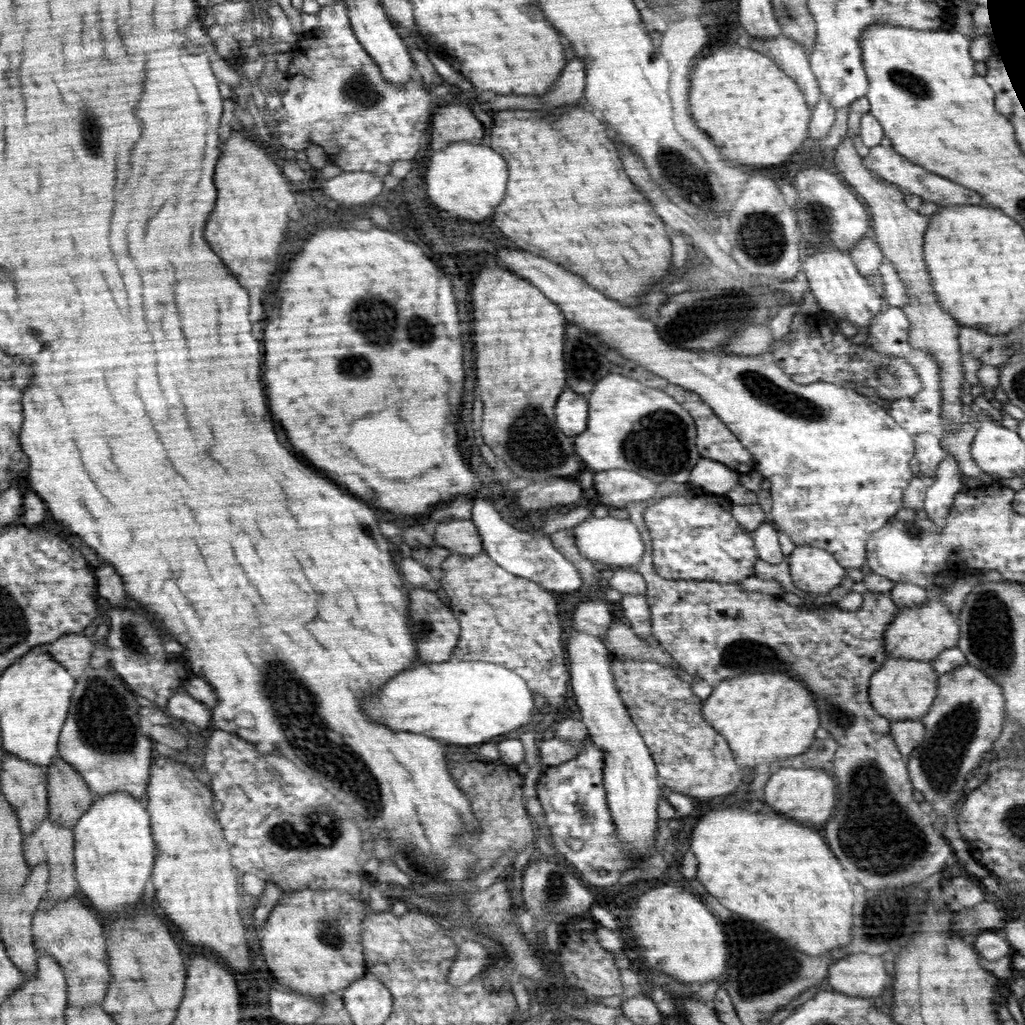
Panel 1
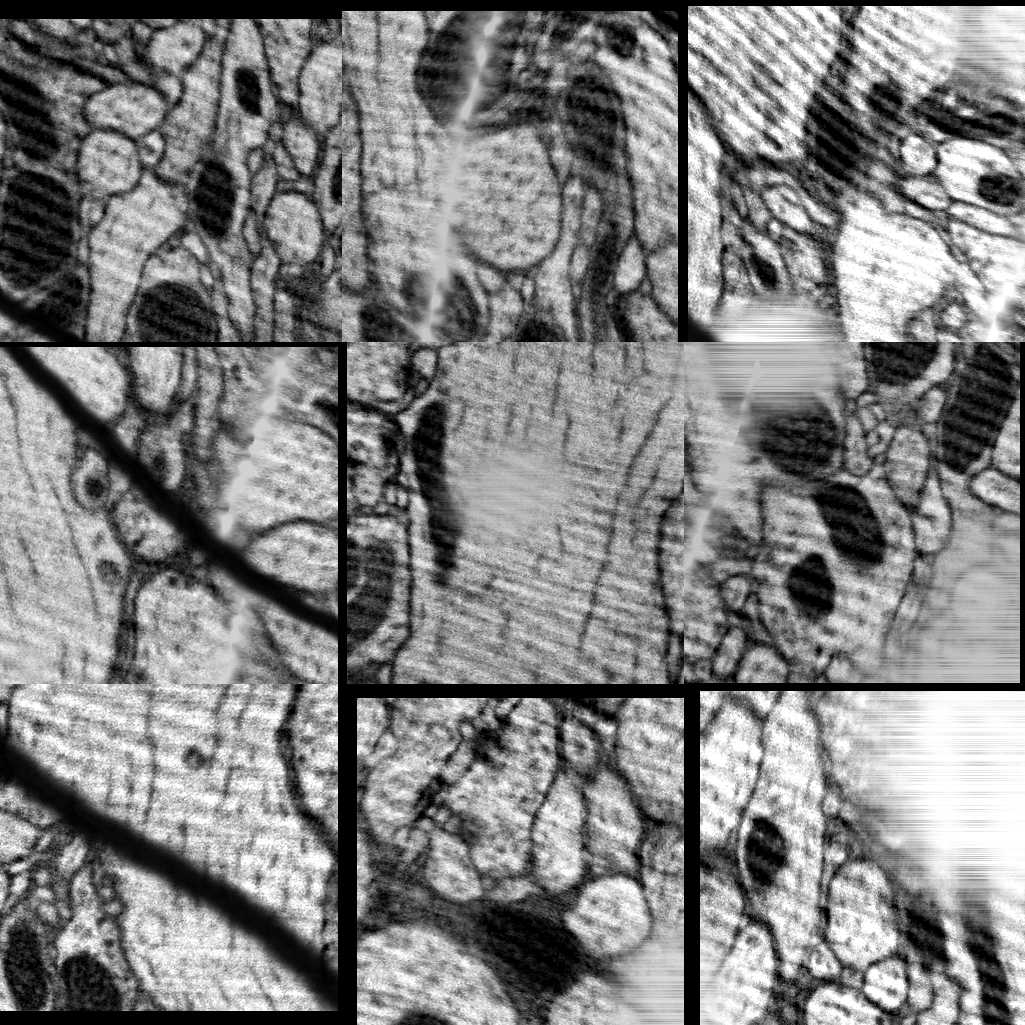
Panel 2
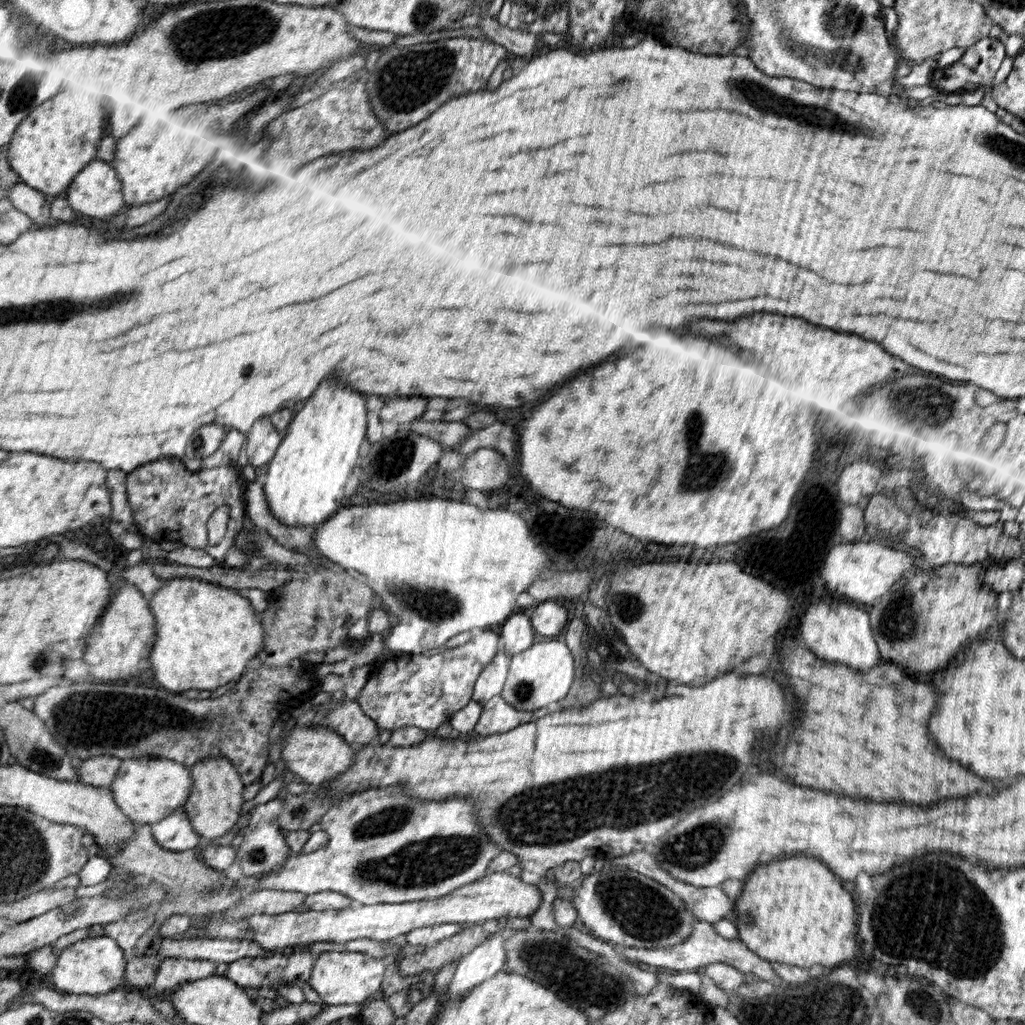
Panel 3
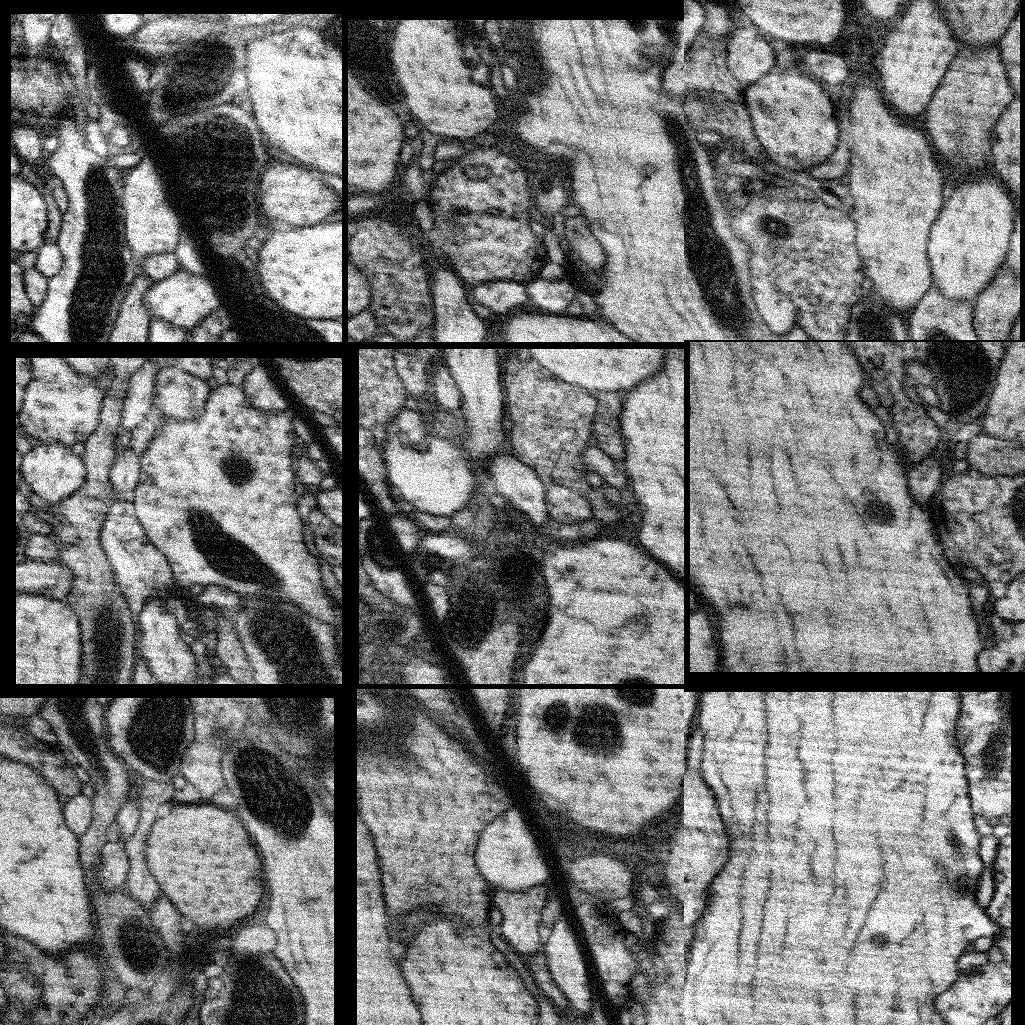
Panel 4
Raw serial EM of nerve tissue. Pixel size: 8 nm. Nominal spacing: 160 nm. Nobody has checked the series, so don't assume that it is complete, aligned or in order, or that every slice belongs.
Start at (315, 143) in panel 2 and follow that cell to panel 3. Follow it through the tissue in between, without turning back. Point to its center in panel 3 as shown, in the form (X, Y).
(171, 973)

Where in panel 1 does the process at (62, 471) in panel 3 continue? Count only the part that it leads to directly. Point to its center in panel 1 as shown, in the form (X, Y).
(677, 935)

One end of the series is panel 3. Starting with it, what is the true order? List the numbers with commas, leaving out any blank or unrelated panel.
3, 2, 4, 1

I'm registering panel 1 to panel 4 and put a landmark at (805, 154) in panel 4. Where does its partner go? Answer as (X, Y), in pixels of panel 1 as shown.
(293, 927)

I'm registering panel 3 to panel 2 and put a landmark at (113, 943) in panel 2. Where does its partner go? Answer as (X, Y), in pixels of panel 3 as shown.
(462, 99)

